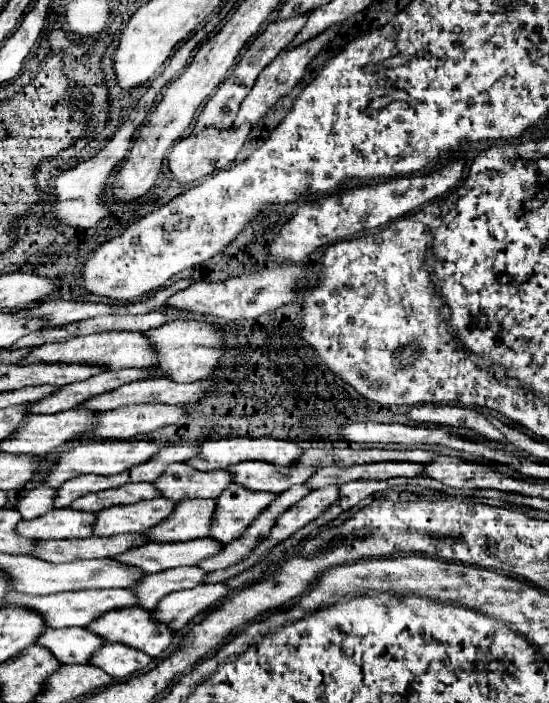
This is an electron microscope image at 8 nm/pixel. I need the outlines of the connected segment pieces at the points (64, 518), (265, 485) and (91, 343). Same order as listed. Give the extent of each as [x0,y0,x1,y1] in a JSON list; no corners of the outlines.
[[17,508,93,540],[229,462,315,494],[19,332,157,370]]

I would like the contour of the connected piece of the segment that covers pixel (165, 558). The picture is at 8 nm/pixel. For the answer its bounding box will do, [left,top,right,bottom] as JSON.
[113,538,221,574]

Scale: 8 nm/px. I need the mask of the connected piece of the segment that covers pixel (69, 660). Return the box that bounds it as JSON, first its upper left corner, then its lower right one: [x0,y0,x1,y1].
[37,628,105,664]

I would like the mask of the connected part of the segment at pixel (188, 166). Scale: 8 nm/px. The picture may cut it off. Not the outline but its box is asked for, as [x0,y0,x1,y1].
[167,124,251,184]

